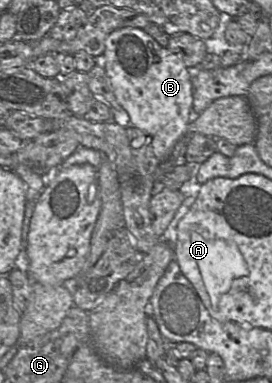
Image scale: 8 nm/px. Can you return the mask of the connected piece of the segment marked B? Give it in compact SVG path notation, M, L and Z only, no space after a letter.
M125 27L110 33L101 62L114 96L128 113L133 127L151 137L155 157L161 161L184 135L193 111L191 76L180 55L162 47L141 28Z

